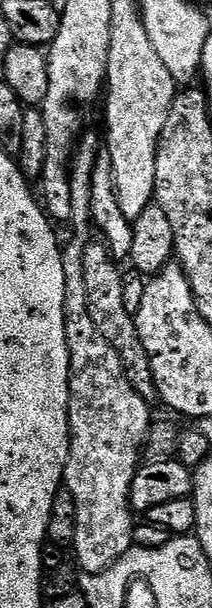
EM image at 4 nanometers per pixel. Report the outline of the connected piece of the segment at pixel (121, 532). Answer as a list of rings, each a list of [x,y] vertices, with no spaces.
[[[92,127],[87,128],[78,138],[74,149],[74,157],[70,163],[70,185],[72,191],[71,222],[74,227],[74,238],[62,251],[64,275],[66,276],[66,338],[70,352],[70,457],[66,461],[64,489],[75,499],[75,537],[72,549],[76,556],[76,564],[83,574],[104,572],[112,567],[122,555],[134,545],[134,527],[136,524],[135,510],[130,506],[130,484],[140,468],[140,458],[144,453],[146,435],[150,431],[151,402],[136,391],[122,365],[120,355],[110,342],[100,335],[92,315],[88,311],[88,295],[84,279],[84,251],[91,244],[90,229],[92,218],[90,204],[92,203],[92,177],[96,171],[98,156],[104,152],[104,137]]]

